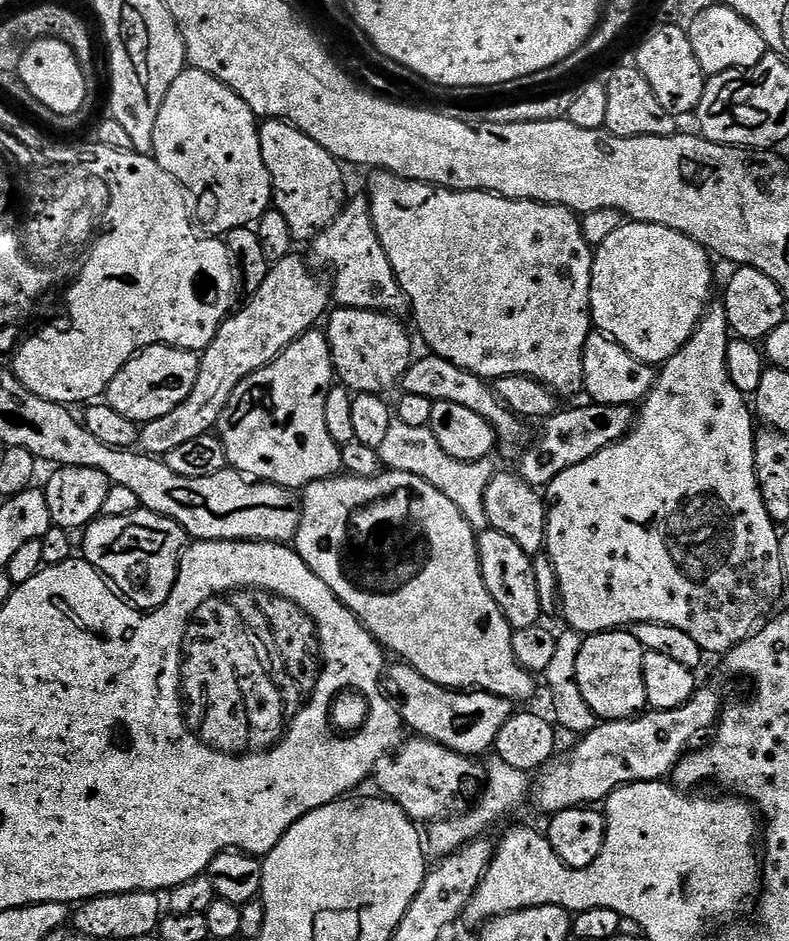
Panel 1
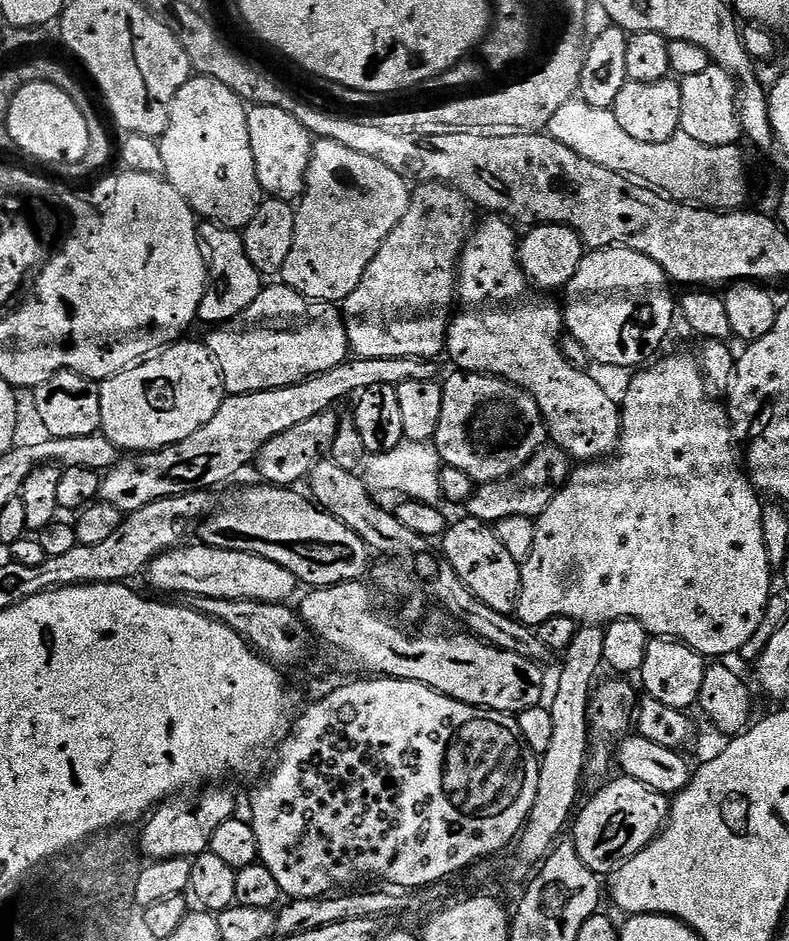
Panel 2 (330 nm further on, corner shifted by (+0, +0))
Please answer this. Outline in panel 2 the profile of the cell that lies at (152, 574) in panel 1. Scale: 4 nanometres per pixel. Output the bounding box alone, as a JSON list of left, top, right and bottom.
[146,542,298,604]

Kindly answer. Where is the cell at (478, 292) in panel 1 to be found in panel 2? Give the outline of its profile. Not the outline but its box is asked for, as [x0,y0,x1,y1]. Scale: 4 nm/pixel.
[446,218,622,462]

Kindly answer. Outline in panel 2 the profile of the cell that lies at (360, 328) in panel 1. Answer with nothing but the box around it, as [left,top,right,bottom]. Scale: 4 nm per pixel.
[342,184,474,360]

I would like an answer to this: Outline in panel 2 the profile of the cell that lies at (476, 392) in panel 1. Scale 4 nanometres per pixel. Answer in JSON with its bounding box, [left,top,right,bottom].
[206,282,349,396]

